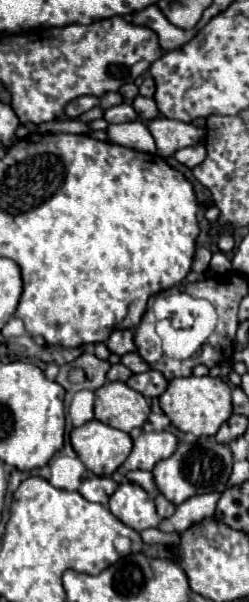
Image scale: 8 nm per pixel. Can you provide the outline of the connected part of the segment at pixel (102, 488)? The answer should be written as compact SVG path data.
M88 476L78 492L90 500L90 502L98 502L98 504L104 504L108 506L108 500L112 496L112 492L118 488L118 484L112 480L112 478L102 478L102 476Z

